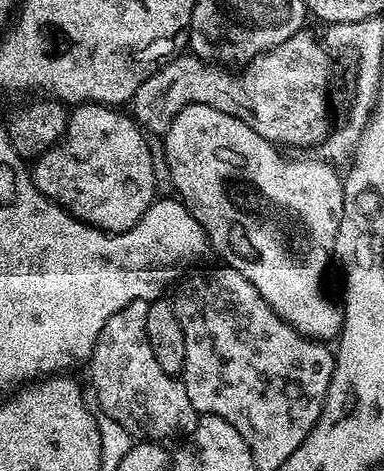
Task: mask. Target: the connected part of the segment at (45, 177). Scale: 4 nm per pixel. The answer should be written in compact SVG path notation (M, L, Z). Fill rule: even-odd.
M96 102L74 105L69 115L69 129L65 137L32 163L33 183L37 185L39 192L65 207L65 211L73 214L80 222L83 222L83 216L87 214L91 204L107 192L105 182L109 182L111 178L159 178L158 168L153 167L153 154L145 147L146 135L142 127L138 126L128 113L121 113L125 112L111 106L99 106Z

